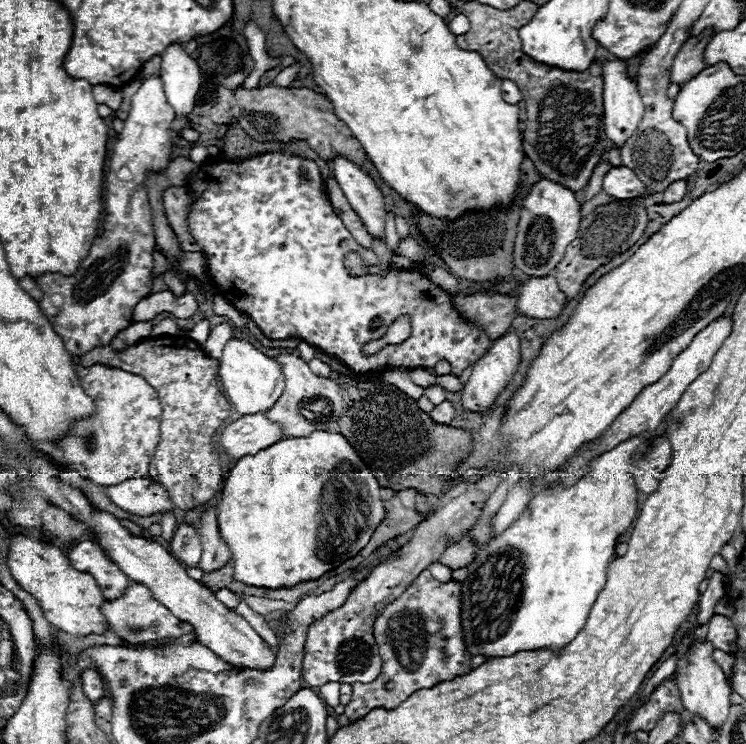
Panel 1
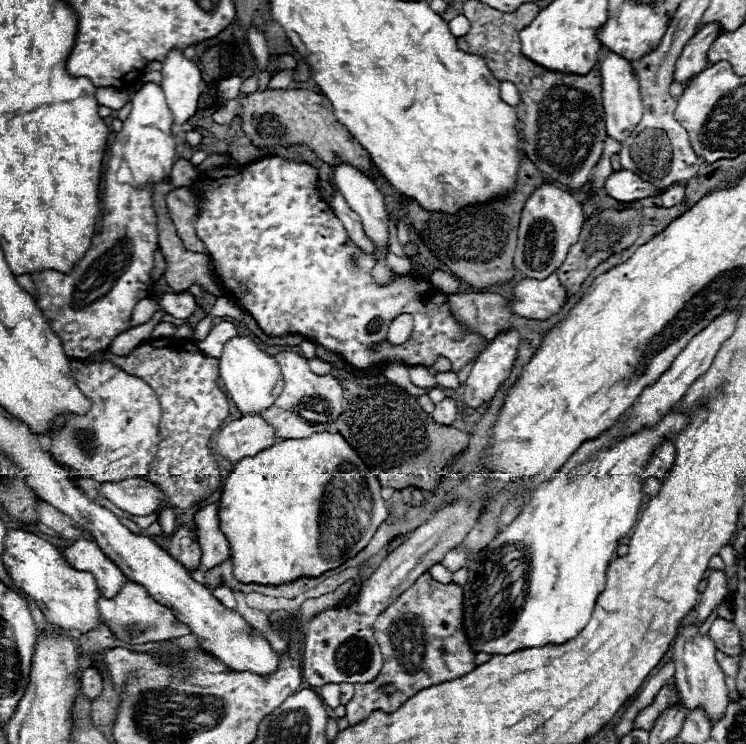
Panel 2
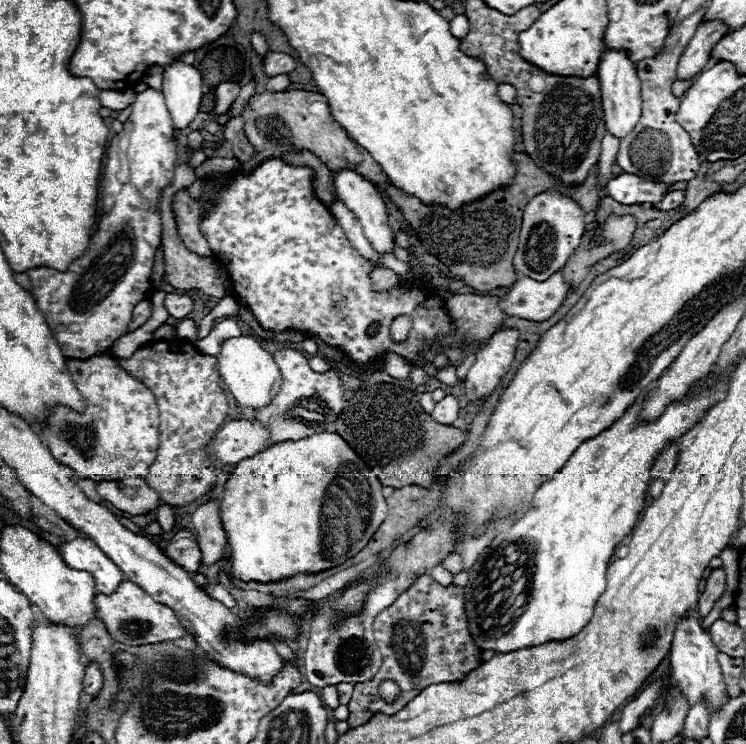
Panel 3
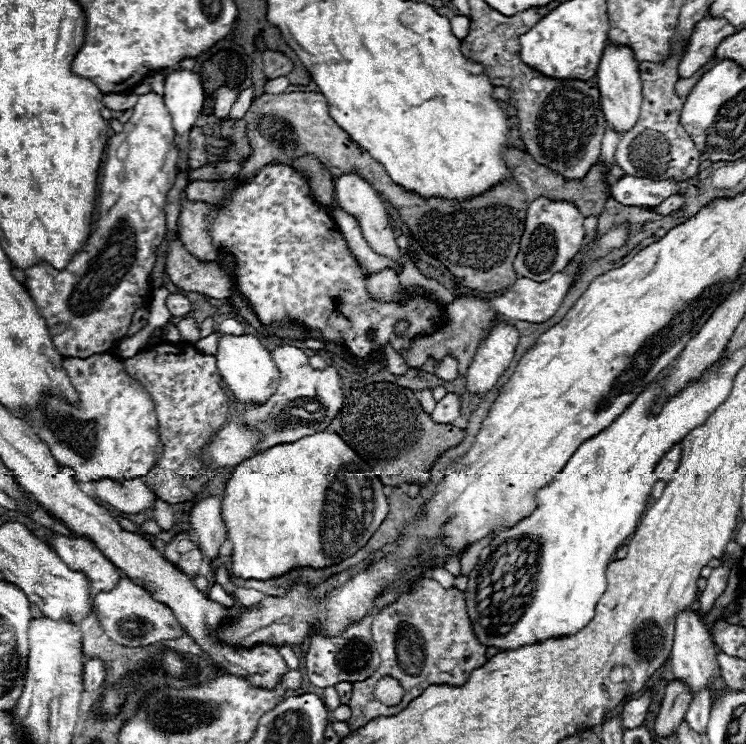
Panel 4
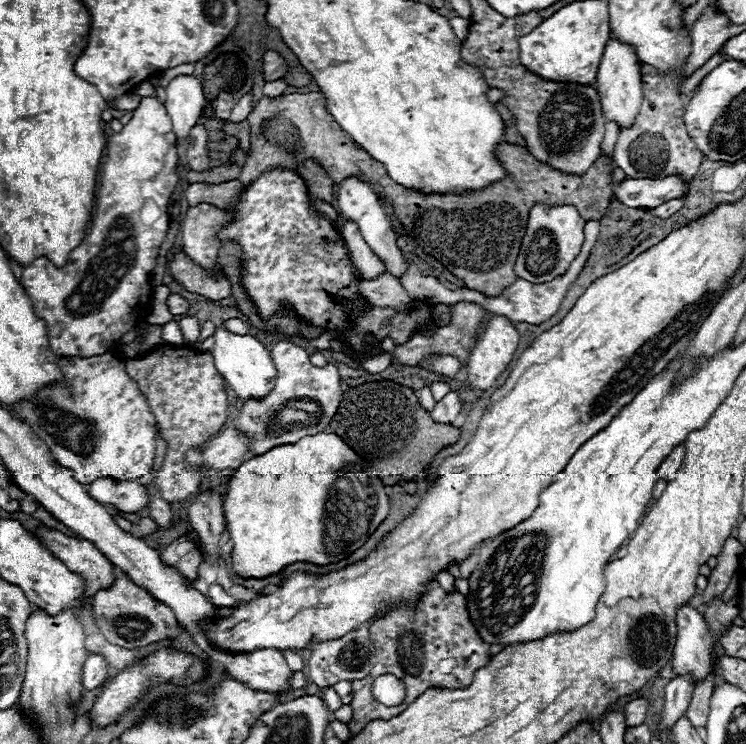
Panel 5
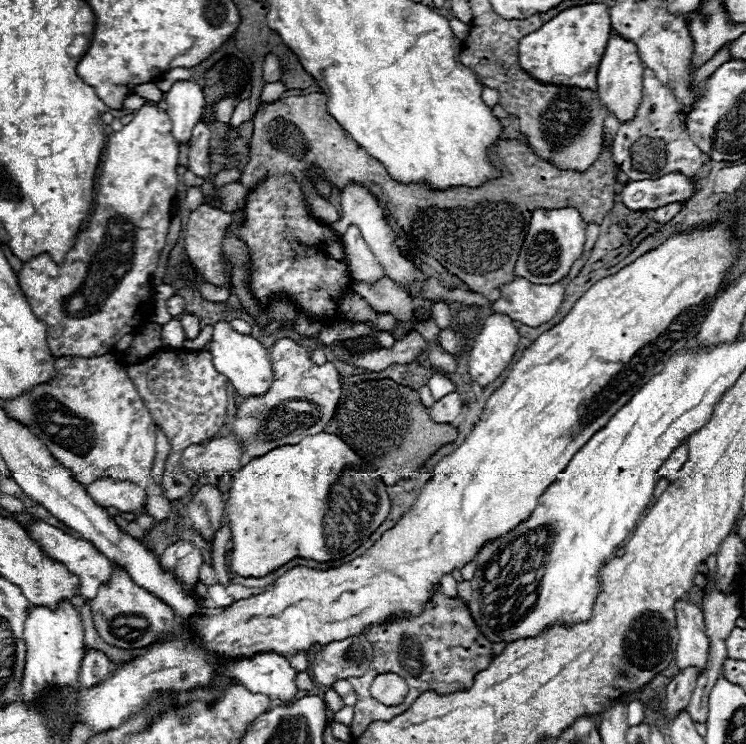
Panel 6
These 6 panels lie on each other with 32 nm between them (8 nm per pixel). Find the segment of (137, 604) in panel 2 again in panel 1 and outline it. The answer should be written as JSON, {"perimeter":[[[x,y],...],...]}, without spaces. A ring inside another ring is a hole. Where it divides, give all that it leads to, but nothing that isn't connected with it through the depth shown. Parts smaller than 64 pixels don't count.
{"perimeter":[[[132,582],[120,598],[104,600],[100,610],[106,618],[106,622],[110,624],[110,630],[128,644],[144,644],[144,642],[154,642],[154,640],[180,638],[180,636],[192,632],[192,626],[188,622],[182,622],[176,616],[172,616],[172,612],[164,604],[160,604],[158,600],[152,598],[152,594],[146,586],[136,584],[136,582]]]}

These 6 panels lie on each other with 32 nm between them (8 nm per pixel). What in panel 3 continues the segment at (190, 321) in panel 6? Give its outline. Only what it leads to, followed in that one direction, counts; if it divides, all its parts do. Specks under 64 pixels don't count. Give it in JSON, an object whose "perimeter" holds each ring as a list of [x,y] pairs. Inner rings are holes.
{"perimeter":[[[184,318],[180,324],[176,324],[176,332],[182,340],[188,340],[188,342],[196,342],[198,340],[198,328],[196,328],[196,322],[190,320],[190,318]]]}

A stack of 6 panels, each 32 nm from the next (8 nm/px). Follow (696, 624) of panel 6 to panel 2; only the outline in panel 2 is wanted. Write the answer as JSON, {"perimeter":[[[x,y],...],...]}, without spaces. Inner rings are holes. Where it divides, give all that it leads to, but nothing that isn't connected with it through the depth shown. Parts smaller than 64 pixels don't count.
{"perimeter":[[[696,624],[680,626],[678,636],[672,642],[672,662],[676,666],[674,684],[680,690],[680,696],[682,696],[684,704],[690,710],[696,708],[696,706],[702,706],[712,722],[718,720],[724,714],[724,710],[730,702],[728,688],[726,688],[726,682],[724,682],[724,672],[720,670],[720,666],[714,658],[716,650],[718,648],[714,646],[714,642],[708,636],[702,636]]]}

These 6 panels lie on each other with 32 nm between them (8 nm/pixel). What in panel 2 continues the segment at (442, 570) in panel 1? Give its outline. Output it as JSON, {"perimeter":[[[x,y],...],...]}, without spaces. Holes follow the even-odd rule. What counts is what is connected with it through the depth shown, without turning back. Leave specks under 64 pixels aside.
{"perimeter":[[[442,564],[432,566],[428,572],[430,572],[430,576],[432,576],[436,582],[440,582],[440,584],[450,584],[450,582],[452,582],[452,572],[450,572],[448,568],[444,568]]]}

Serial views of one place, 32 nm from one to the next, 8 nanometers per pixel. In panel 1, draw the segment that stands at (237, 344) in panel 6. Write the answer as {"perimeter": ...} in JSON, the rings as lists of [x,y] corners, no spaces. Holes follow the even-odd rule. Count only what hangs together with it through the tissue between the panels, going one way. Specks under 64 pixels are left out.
{"perimeter":[[[232,338],[226,342],[222,358],[220,358],[218,374],[220,374],[220,382],[222,382],[222,388],[228,396],[228,400],[244,416],[256,414],[256,412],[266,412],[284,392],[284,374],[282,374],[278,362],[274,358],[266,356],[264,352],[260,352],[248,340]]]}

